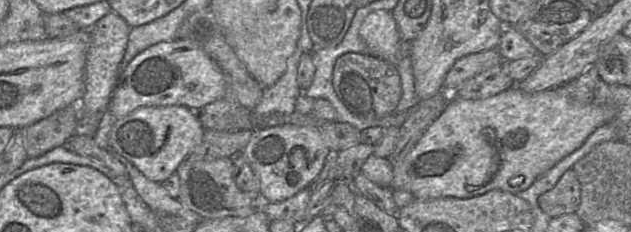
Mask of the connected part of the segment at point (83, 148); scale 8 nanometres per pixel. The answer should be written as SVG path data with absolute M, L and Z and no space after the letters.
M75 134L66 142L65 148L78 155L101 160L114 173L128 176L124 165L115 157L115 153L111 149L99 147L94 136Z

